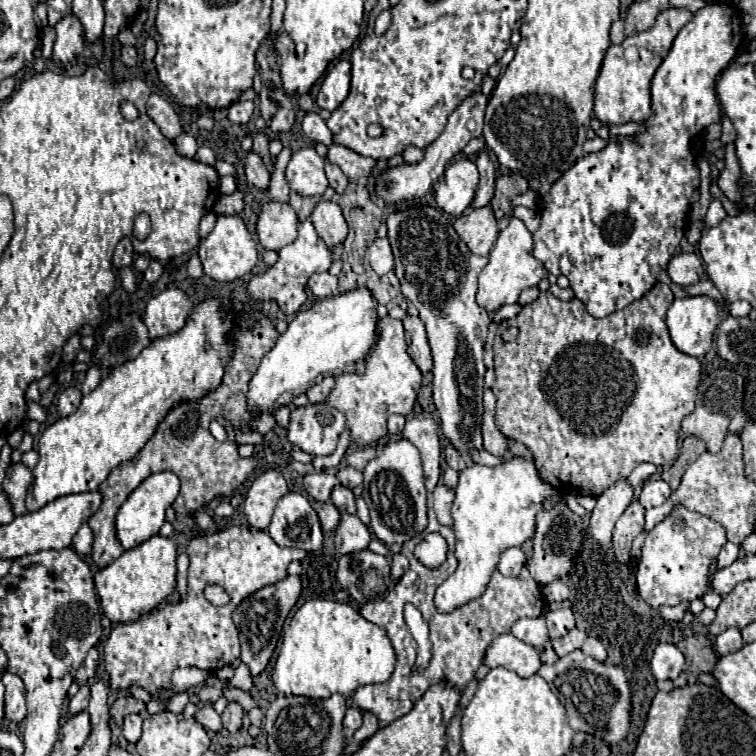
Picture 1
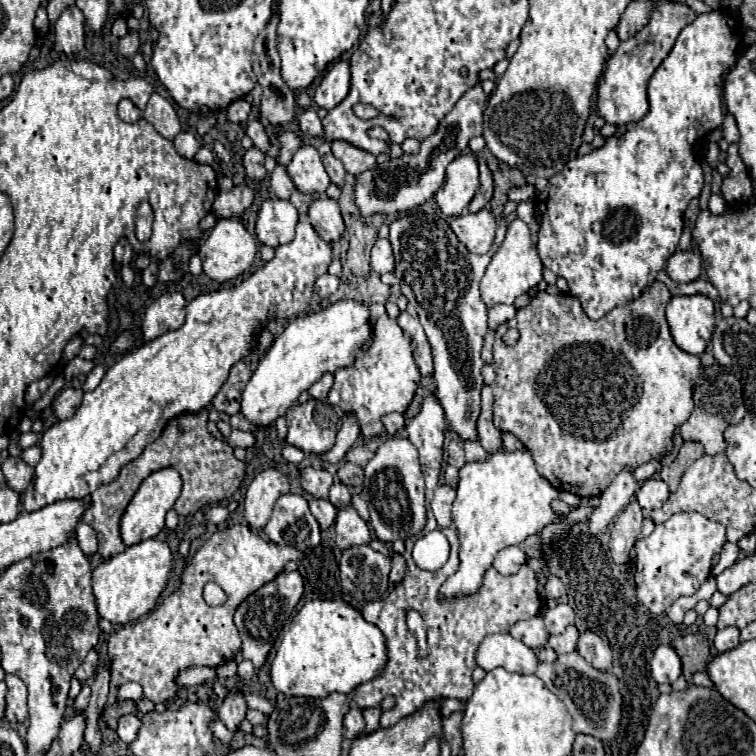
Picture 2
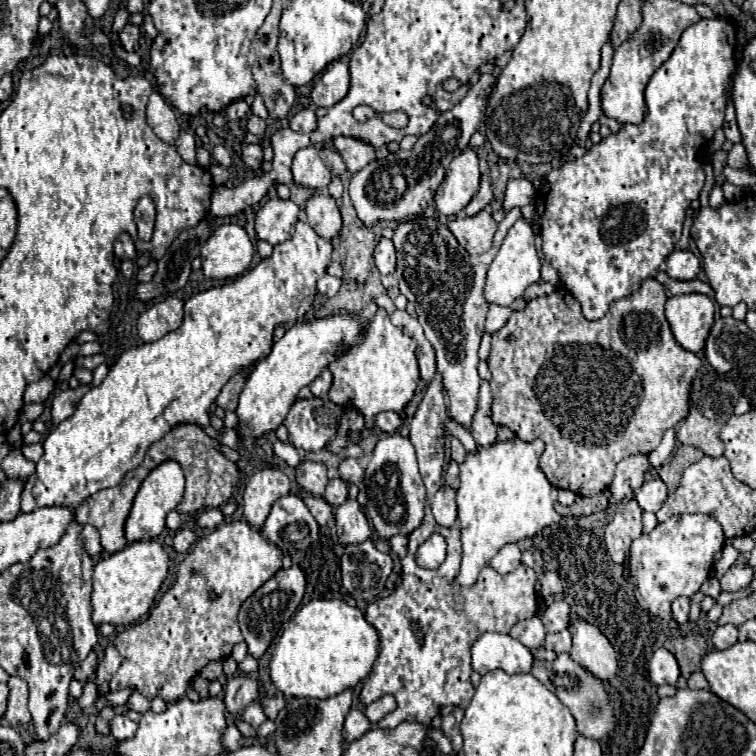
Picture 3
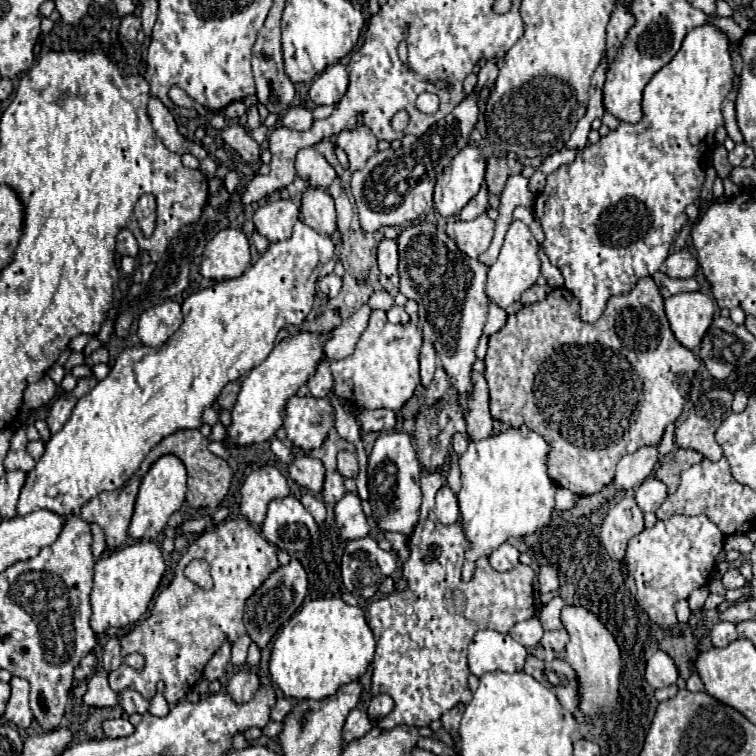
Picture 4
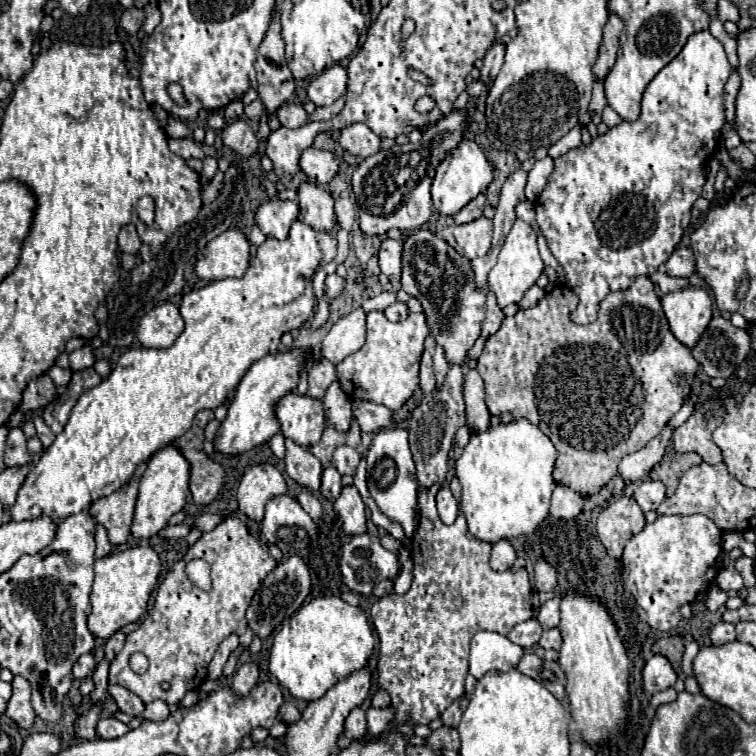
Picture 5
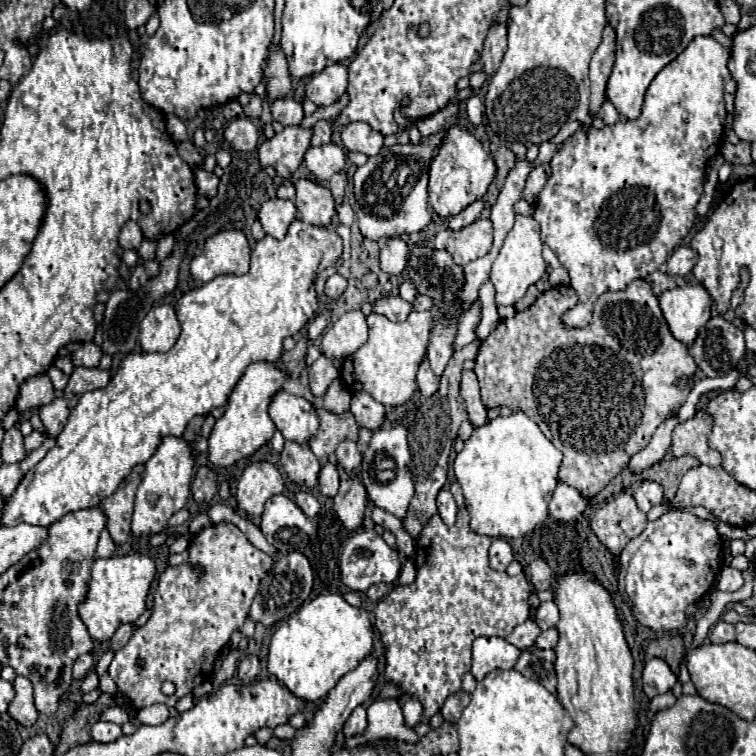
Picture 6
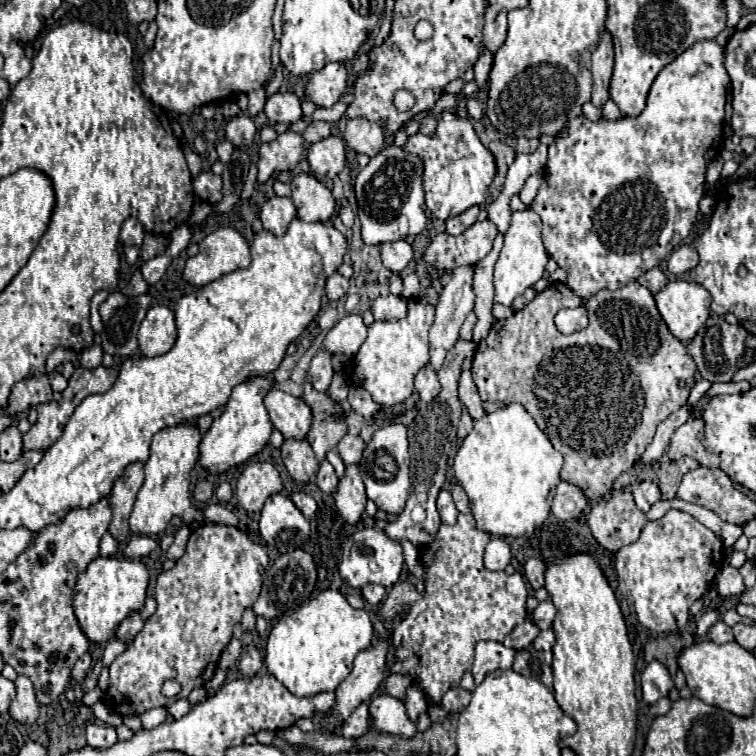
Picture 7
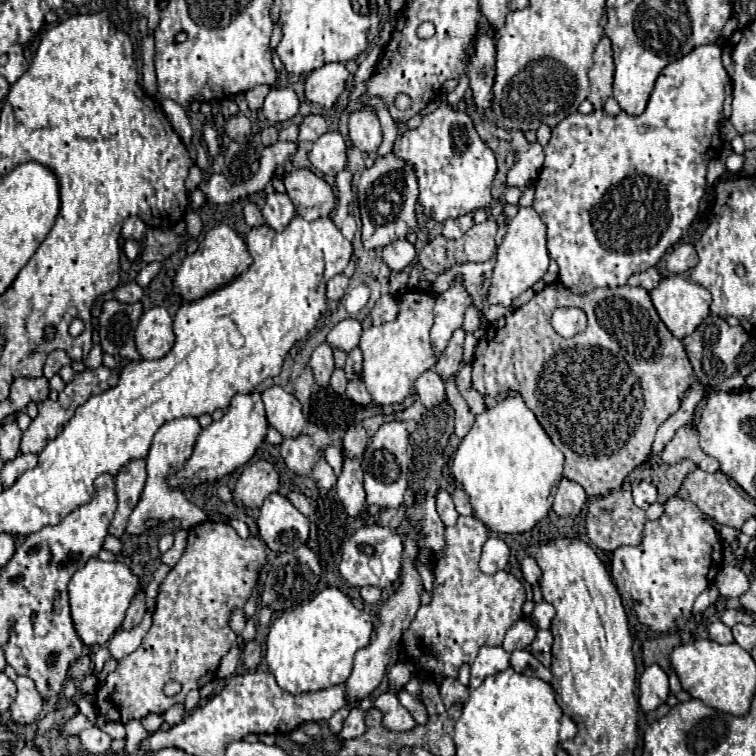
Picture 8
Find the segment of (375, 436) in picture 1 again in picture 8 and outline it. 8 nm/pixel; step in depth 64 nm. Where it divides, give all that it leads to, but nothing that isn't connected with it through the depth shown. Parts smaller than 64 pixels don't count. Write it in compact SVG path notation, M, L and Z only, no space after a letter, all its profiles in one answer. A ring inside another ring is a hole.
M408 290L400 296L400 316L394 322L368 328L362 334L362 382L368 388L374 404L386 406L402 402L414 388L414 380L424 370L436 364L436 356L430 346L430 328L434 324L434 298L420 290Z

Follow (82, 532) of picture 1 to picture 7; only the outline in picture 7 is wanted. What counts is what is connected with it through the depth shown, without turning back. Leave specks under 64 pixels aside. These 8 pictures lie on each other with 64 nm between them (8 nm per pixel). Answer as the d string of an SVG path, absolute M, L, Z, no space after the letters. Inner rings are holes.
M106 532L104 536L102 536L102 540L100 540L100 556L112 556L114 552L116 552L116 548L118 548L118 542Z

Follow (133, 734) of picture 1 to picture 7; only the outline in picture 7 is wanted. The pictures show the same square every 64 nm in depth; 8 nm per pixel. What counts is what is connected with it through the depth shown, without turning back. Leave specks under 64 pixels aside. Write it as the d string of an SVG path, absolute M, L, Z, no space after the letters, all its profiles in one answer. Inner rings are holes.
M90 724L86 728L86 740L88 740L88 746L92 748L110 748L112 744L118 742L116 738L116 728L114 726L96 726L96 724Z

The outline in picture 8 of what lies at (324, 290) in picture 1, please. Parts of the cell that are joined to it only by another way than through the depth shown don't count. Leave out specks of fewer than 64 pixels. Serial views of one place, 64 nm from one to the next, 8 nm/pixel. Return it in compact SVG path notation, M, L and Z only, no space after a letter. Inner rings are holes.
M338 274L338 276L330 278L330 280L328 280L328 286L326 286L326 296L328 296L328 300L340 300L340 298L346 294L348 284L350 284L350 280L348 280L344 274Z

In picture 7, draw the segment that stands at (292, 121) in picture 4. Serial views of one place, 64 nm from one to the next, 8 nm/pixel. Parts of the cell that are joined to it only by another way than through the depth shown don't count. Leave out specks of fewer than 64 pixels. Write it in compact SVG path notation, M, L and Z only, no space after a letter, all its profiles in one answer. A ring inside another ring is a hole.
M276 92L266 100L264 112L270 120L270 124L284 122L284 124L294 124L302 118L300 110L300 100L294 92Z

